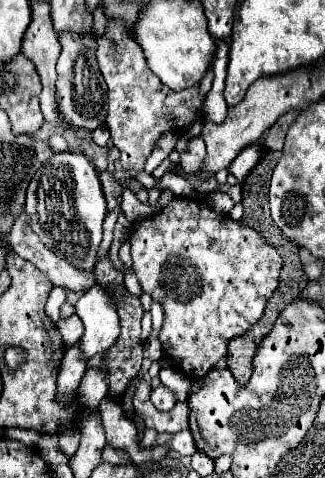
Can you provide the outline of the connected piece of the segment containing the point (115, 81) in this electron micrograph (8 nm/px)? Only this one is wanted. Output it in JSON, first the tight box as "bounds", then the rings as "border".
{"bounds":[97,21,203,173],"border":[[[111,21],[105,29],[105,37],[97,39],[97,61],[107,83],[109,109],[105,125],[111,131],[111,141],[119,149],[119,159],[127,173],[145,169],[145,161],[163,133],[179,133],[193,121],[201,121],[203,97],[199,95],[199,87],[175,93],[163,85],[147,67],[143,49],[125,33],[121,21]]]}

